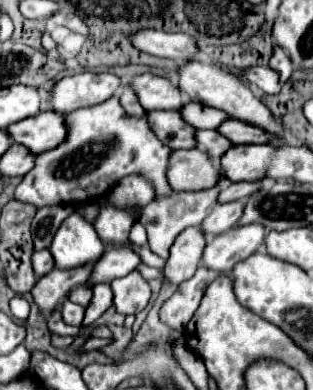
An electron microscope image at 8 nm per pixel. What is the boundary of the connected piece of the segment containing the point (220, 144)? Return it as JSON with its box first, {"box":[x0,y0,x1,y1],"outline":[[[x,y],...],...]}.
{"box":[194,131,230,161],"outline":[[[196,131],[194,139],[198,143],[198,147],[202,147],[212,161],[220,159],[220,155],[224,155],[224,151],[228,151],[230,143],[228,139],[224,139],[222,135],[216,135],[216,131]]]}

